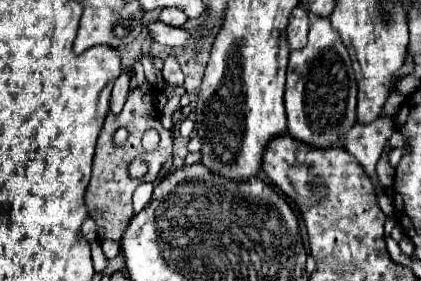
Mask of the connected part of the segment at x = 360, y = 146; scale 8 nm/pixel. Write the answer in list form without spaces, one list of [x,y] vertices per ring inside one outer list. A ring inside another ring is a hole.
[[[381,114],[377,122],[363,128],[359,122],[343,136],[343,146],[363,164],[365,172],[371,176],[371,182],[377,186],[375,166],[385,150],[387,140],[393,134],[393,122],[389,116]]]

